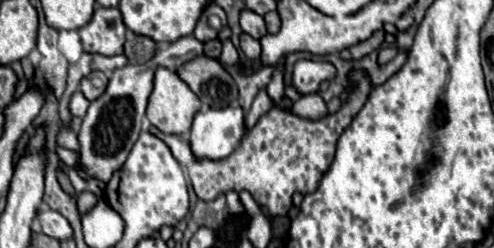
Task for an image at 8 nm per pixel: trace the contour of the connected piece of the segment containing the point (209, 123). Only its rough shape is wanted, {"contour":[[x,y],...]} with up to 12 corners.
{"contour":[[244,109],[194,117],[200,159],[224,159],[244,139]]}

